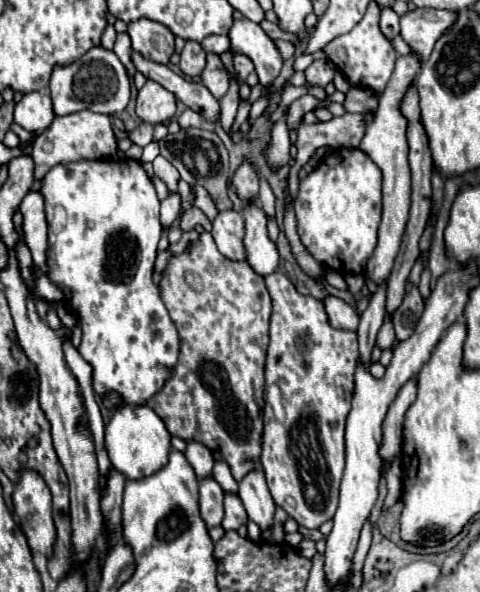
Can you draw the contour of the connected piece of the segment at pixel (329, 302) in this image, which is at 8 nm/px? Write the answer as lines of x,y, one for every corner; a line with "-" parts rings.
326,297
324,299
324,311
328,315
328,323
336,329
356,331
358,329
358,313
352,305
348,305
344,299
338,297

